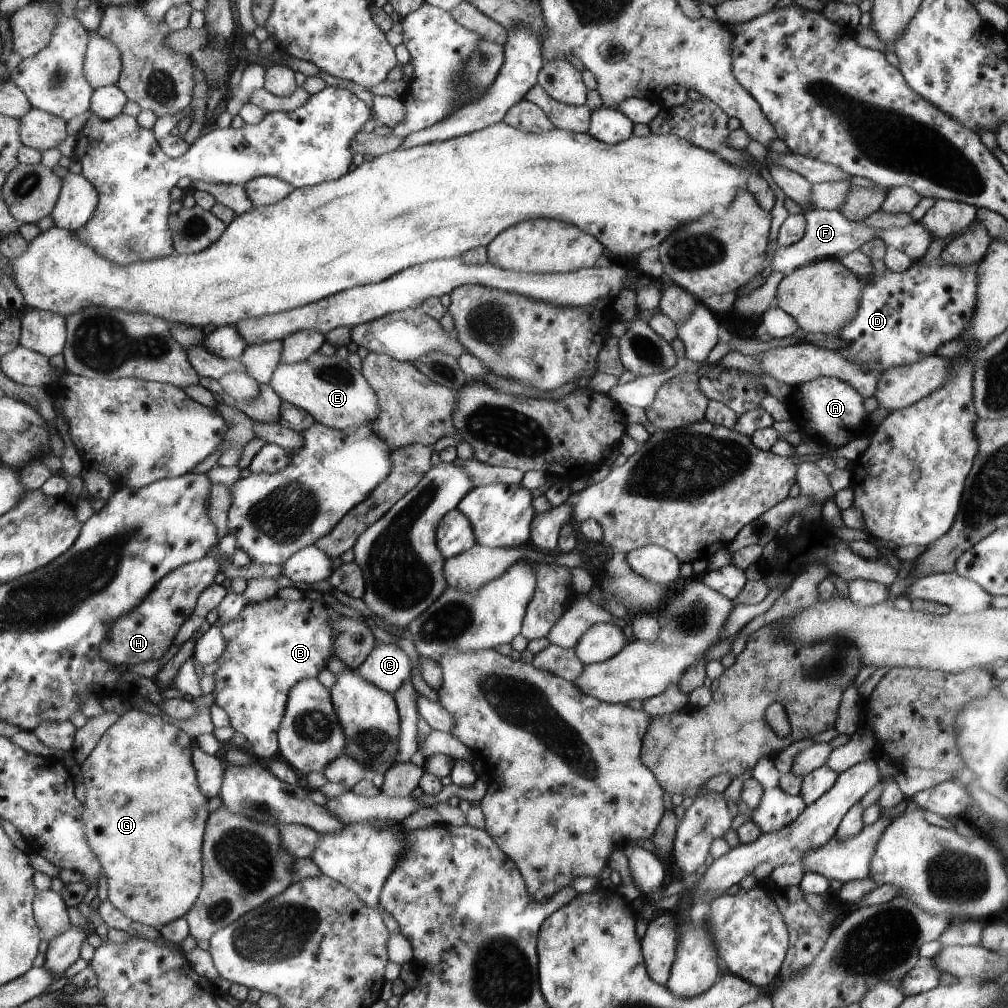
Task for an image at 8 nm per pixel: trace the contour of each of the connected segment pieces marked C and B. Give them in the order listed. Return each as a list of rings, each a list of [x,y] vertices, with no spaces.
[[[379,642],[367,660],[357,669],[364,679],[394,695],[403,686],[405,680],[413,676],[409,645],[400,643]]]
[[[278,594],[268,597],[264,601],[259,603],[254,603],[247,605],[241,614],[233,620],[232,623],[225,624],[225,628],[222,630],[224,632],[225,638],[228,640],[228,649],[222,654],[217,670],[213,673],[213,681],[216,682],[216,687],[213,692],[215,695],[215,704],[222,707],[228,714],[231,720],[231,726],[235,731],[242,733],[248,742],[252,744],[250,752],[252,752],[256,757],[273,758],[277,752],[280,751],[279,733],[280,726],[282,725],[283,718],[286,713],[286,708],[288,707],[288,700],[292,692],[292,688],[303,679],[315,678],[319,676],[320,672],[327,666],[327,660],[331,656],[336,654],[335,650],[335,639],[333,625],[335,619],[340,619],[342,617],[333,606],[327,605],[322,599],[321,601],[301,599],[298,601],[286,601],[281,598]]]

